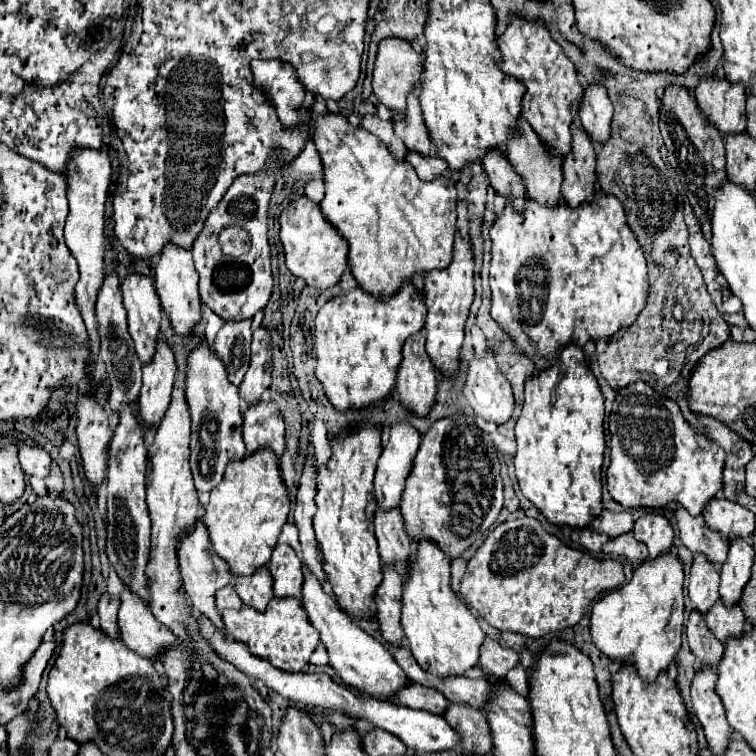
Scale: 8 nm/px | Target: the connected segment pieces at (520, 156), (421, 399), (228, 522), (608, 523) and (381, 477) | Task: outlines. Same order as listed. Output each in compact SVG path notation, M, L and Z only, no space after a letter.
M521 117L519 121L521 121L519 133L515 133L513 139L507 143L507 159L515 167L515 173L521 175L527 199L531 199L531 201L535 201L539 205L545 205L545 207L555 207L555 205L561 203L561 183L563 183L561 163L559 163L559 159L553 159L543 149L543 145L539 143L535 131L525 121L525 117Z
M419 331L409 337L403 347L403 361L397 375L397 399L399 403L417 417L427 417L435 405L437 391L437 369L425 353L425 335Z
M271 449L227 465L223 481L209 493L203 523L213 551L229 565L231 575L253 575L255 569L267 565L289 509L289 489L281 481L281 469Z
M603 511L597 519L593 519L591 529L595 533L605 533L607 537L615 537L615 535L623 535L623 533L631 533L633 527L633 517L631 513L611 513L611 511Z
M409 423L391 427L387 447L379 457L375 473L375 499L379 509L391 511L399 507L403 483L407 479L407 473L411 473L411 463L415 459L419 443L421 437Z

